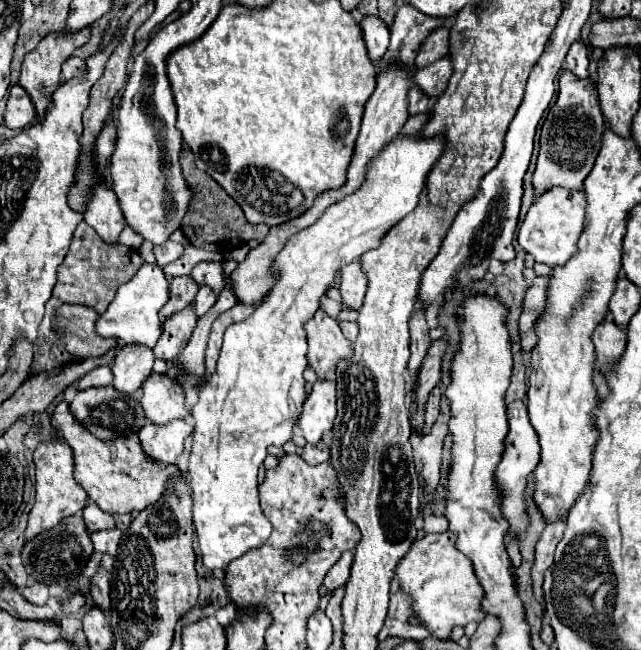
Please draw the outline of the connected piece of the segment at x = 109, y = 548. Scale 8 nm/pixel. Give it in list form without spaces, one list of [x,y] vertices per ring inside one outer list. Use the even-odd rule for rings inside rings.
[[[118,528],[102,530],[102,532],[94,532],[90,538],[92,538],[92,544],[94,544],[94,550],[108,552],[108,554],[114,556],[116,548],[118,548],[118,542],[122,538],[122,532]]]

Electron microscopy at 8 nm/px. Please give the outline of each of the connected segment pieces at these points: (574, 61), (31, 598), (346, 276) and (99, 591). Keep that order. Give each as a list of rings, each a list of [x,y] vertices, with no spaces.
[[[578,38],[568,54],[566,54],[566,62],[564,62],[564,68],[570,68],[576,76],[582,76],[586,78],[588,76],[588,64],[590,64],[590,54],[588,54],[588,46],[584,44],[582,38]]]
[[[34,582],[34,584],[26,586],[26,588],[22,590],[22,596],[24,596],[28,602],[38,604],[38,606],[46,604],[48,598],[50,598],[50,596],[48,596],[48,586],[42,584],[42,582]]]
[[[354,262],[342,268],[340,272],[340,294],[342,294],[344,306],[354,310],[360,310],[364,302],[364,294],[368,290],[368,276],[360,266],[362,266],[360,262]]]
[[[98,570],[92,578],[92,598],[96,602],[98,608],[102,608],[104,614],[110,612],[110,586],[108,586],[108,572],[106,570]]]

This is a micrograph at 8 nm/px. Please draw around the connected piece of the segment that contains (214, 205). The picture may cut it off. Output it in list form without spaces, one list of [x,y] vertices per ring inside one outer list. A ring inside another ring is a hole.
[[[190,150],[180,152],[180,164],[182,164],[182,174],[192,190],[192,202],[188,204],[188,212],[182,218],[180,228],[192,246],[226,254],[236,246],[240,246],[242,242],[250,242],[252,238],[256,238],[256,226],[246,222],[242,208],[220,188],[216,180],[212,180],[206,172],[196,168],[194,154]]]

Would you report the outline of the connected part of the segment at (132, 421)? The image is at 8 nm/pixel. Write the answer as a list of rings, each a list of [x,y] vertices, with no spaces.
[[[104,386],[104,388],[88,388],[80,390],[74,400],[70,402],[70,412],[74,418],[94,436],[100,440],[116,440],[116,438],[130,438],[140,432],[144,426],[144,412],[142,406],[130,398],[128,394],[118,392],[114,386]]]

